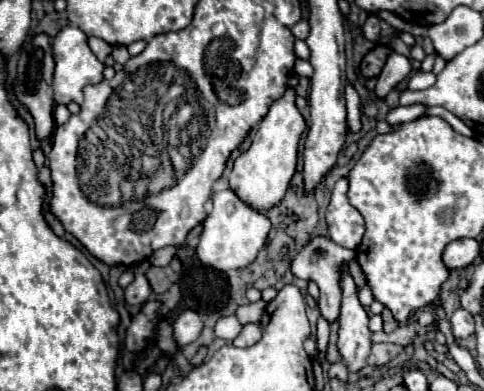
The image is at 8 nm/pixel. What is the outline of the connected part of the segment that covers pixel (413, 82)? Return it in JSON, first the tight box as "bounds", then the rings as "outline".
{"bounds":[407,72,435,90],"outline":[[[415,72],[407,84],[409,90],[425,90],[435,84],[435,74],[433,72]]]}

